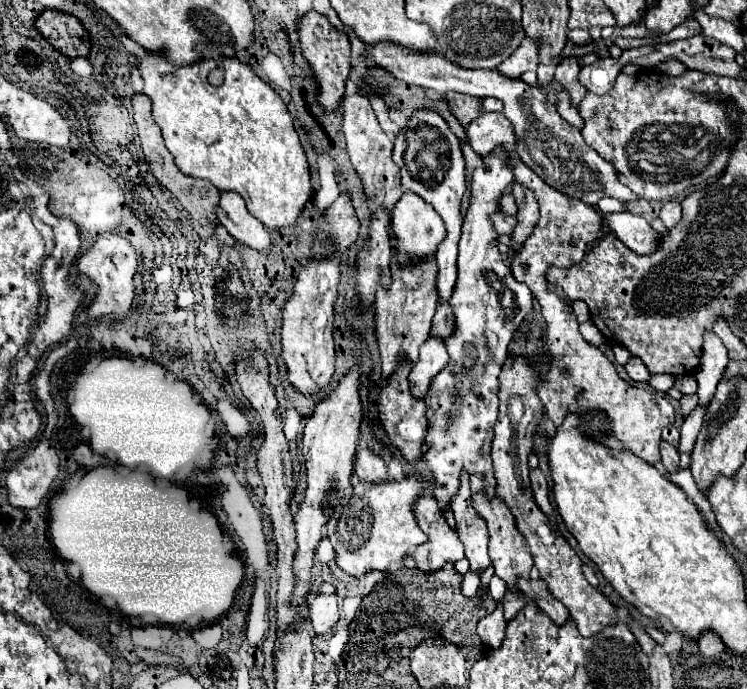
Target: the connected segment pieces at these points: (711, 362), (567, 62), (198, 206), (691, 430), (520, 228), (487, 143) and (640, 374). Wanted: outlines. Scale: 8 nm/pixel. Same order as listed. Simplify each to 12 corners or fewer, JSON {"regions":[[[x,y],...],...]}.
{"regions":[[[706,333],[696,373],[698,405],[708,405],[728,365],[728,351]],[[566,57],[554,77],[570,93],[572,105],[582,101],[586,89],[578,83],[580,65]],[[136,95],[134,121],[152,175],[200,223],[216,219],[218,189],[184,175]],[[696,407],[680,427],[680,453],[690,453],[706,409]],[[512,187],[518,225],[512,231],[508,261],[522,249],[538,223],[534,193]],[[484,113],[466,127],[480,157],[496,147],[512,153],[514,127],[502,113]],[[638,357],[624,365],[632,381],[646,383],[650,379],[646,365]]]}

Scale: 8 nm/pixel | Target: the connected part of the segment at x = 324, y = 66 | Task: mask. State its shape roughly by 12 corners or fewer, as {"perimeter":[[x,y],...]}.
{"perimeter":[[324,15],[300,19],[302,53],[318,83],[316,101],[340,107],[350,41]]}

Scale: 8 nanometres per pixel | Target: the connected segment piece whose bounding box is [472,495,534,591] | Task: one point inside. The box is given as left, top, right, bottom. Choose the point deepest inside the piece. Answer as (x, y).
(510, 557)

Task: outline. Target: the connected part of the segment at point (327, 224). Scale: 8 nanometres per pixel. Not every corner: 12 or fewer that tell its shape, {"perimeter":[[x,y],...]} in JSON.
{"perimeter":[[342,193],[324,213],[314,257],[346,251],[360,221]]}

